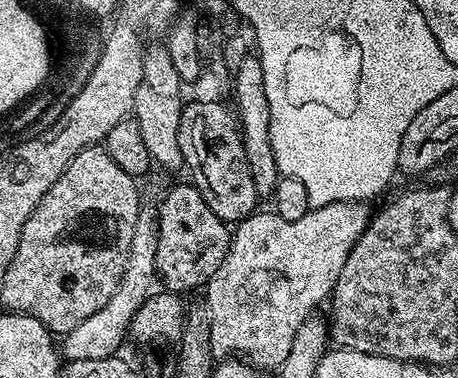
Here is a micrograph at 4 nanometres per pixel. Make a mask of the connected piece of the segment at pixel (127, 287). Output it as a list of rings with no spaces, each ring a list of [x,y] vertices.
[[[141,207],[138,214],[138,222],[134,222],[134,238],[130,238],[130,254],[126,258],[126,270],[122,270],[122,278],[118,282],[118,290],[110,294],[110,302],[102,306],[95,314],[90,314],[86,322],[78,322],[74,330],[63,333],[64,348],[62,344],[62,356],[65,361],[86,362],[94,358],[110,358],[121,351],[120,347],[130,336],[132,319],[134,314],[146,302],[154,285],[157,283],[156,255],[158,254],[158,229],[156,229],[157,213]]]

